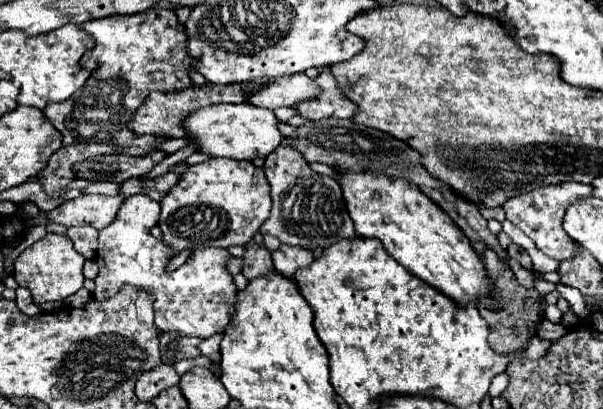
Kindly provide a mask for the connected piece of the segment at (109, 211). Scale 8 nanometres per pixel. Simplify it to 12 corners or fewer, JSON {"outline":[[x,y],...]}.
{"outline":[[81,195],[49,211],[65,227],[111,225],[123,197]]}

